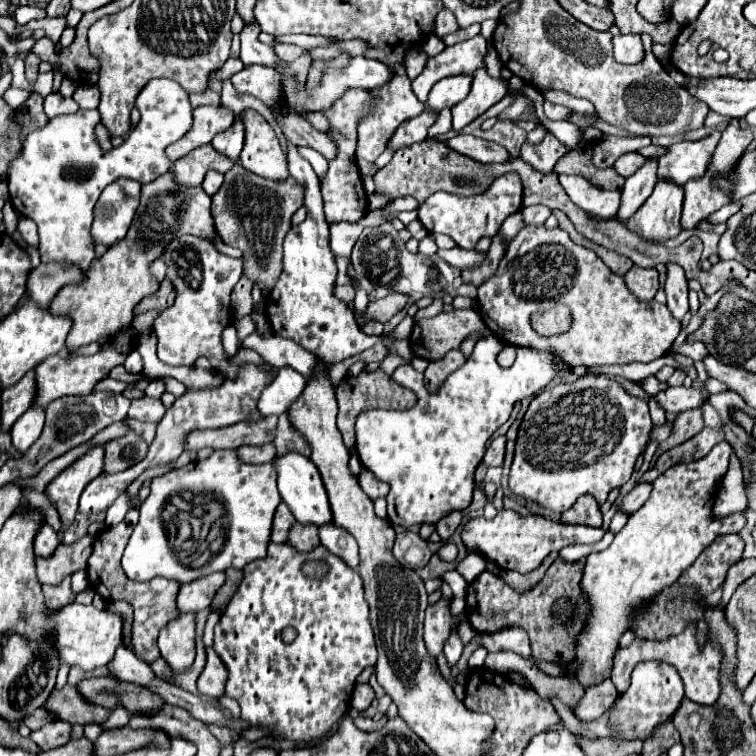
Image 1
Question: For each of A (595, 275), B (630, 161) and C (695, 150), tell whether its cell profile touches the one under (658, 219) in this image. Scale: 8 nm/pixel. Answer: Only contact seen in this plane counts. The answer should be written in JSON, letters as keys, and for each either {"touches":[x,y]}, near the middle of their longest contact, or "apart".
{"A":"apart","B":"apart","C":{"touches":[670,183]}}

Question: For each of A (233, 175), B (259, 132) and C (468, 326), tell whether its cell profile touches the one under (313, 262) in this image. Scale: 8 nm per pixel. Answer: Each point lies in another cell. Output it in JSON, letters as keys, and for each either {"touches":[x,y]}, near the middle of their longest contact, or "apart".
{"A":{"touches":[282,258]},"B":{"touches":[287,166]},"C":{"touches":[411,330]}}

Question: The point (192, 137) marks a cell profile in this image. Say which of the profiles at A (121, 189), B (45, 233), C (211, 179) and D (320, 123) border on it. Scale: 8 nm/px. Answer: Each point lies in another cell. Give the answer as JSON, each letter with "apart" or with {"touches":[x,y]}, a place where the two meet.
{"A":"apart","B":{"touches":[180,137]},"C":"apart","D":"apart"}

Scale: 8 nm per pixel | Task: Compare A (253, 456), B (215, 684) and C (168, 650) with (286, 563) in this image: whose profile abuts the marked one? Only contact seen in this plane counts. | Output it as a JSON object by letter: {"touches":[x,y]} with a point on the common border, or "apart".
{"A":"apart","B":{"touches":[224,668]},"C":"apart"}

